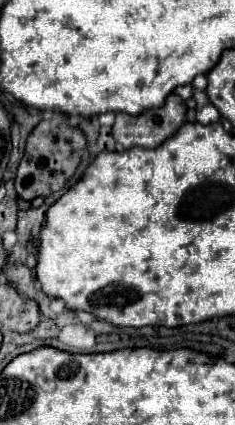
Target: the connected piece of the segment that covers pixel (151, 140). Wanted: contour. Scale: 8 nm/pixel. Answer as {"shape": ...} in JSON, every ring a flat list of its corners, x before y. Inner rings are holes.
{"shape":[[170,93,166,103,160,109,144,111,142,115,116,113,116,123,112,127,114,139,124,147,158,147,168,137,172,137,178,127,184,123,186,105,176,95]]}

